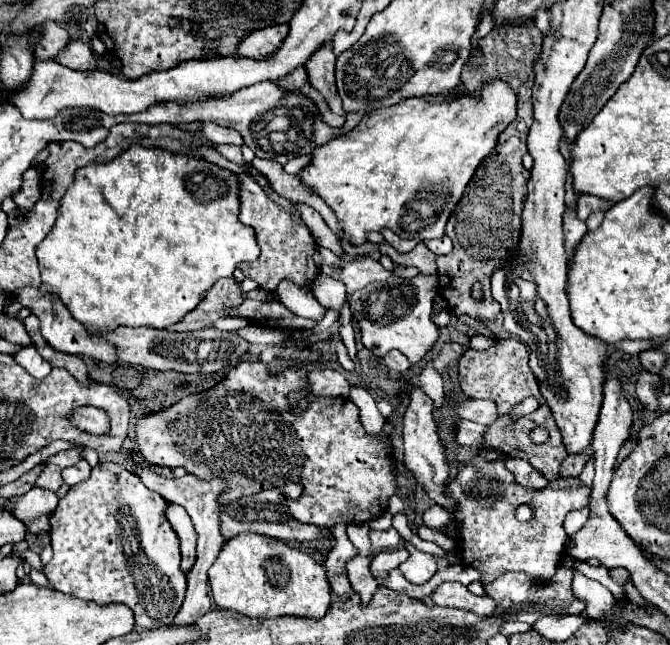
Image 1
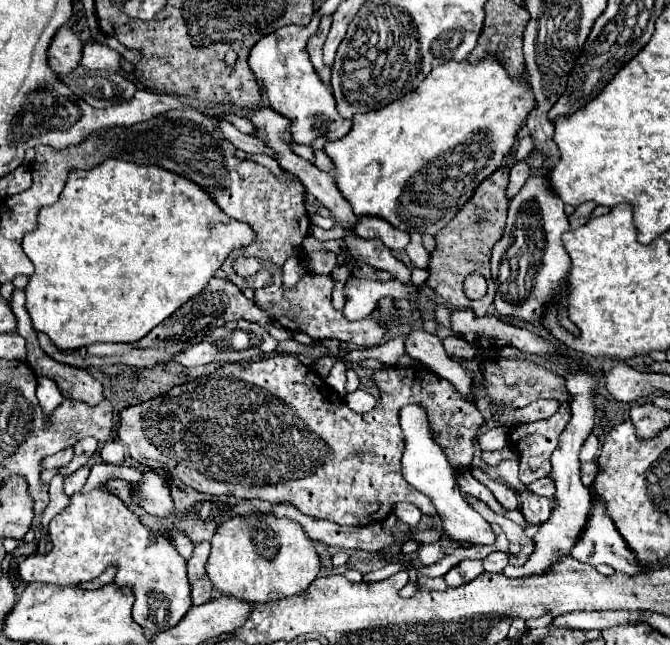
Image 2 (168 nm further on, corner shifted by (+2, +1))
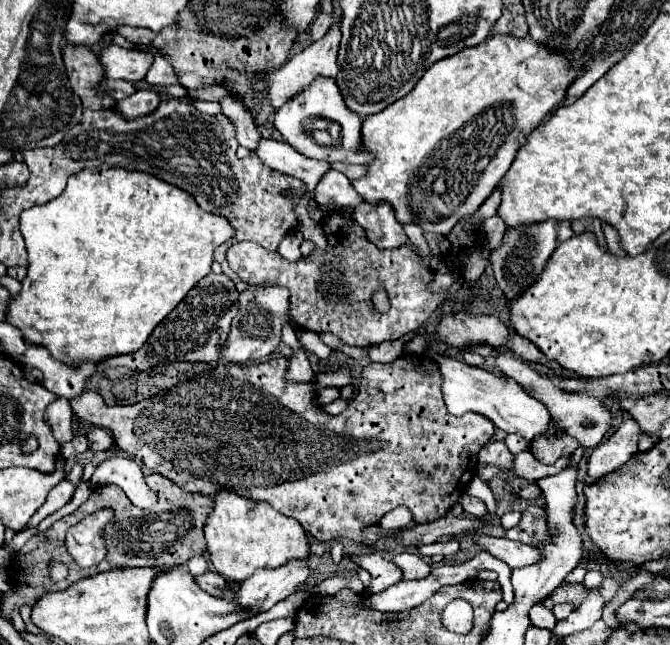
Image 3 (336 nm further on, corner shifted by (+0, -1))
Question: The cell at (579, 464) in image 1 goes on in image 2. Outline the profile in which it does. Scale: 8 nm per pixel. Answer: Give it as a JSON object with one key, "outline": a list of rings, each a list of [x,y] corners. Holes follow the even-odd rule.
{"outline":[[[545,476],[545,478],[541,478],[541,480],[535,480],[535,482],[531,482],[529,486],[527,486],[527,490],[529,492],[533,492],[533,494],[537,494],[537,496],[543,496],[543,498],[551,498],[555,492],[555,486],[551,484],[551,480],[549,480],[549,476]]]}

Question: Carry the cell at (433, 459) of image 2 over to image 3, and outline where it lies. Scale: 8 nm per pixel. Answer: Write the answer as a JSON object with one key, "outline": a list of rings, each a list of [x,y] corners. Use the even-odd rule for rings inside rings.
{"outline":[[[481,534],[475,544],[497,556],[499,560],[507,562],[509,568],[523,568],[523,566],[529,566],[529,564],[535,564],[539,558],[541,558],[541,552],[535,548],[535,546],[527,546],[527,544],[521,544],[521,542],[515,542],[515,540],[509,540],[509,538],[497,538],[497,536],[489,536],[489,534]]]}

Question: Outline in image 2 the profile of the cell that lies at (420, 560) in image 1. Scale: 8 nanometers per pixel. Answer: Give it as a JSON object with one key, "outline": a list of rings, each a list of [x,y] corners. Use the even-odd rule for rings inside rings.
{"outline":[[[429,544],[429,546],[423,546],[423,548],[419,550],[419,558],[421,558],[423,566],[435,564],[435,562],[441,558],[441,546],[439,546],[439,544]]]}

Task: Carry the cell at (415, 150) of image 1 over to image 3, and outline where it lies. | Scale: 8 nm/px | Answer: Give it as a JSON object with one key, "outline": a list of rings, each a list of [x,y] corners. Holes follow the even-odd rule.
{"outline":[[[491,36],[487,38],[483,44],[475,46],[475,48],[465,48],[441,62],[435,62],[425,74],[423,78],[417,82],[417,86],[401,100],[393,102],[391,106],[387,106],[383,112],[375,114],[375,116],[367,116],[363,122],[363,130],[361,130],[361,150],[373,154],[373,162],[367,166],[367,174],[359,180],[353,180],[353,188],[359,192],[359,196],[367,202],[367,204],[379,204],[379,202],[389,202],[395,210],[395,218],[401,224],[417,224],[421,226],[423,232],[435,232],[435,234],[449,234],[449,230],[459,222],[459,218],[473,214],[483,202],[485,198],[495,190],[495,186],[501,182],[501,178],[505,176],[505,172],[509,170],[517,150],[525,144],[525,136],[529,132],[535,130],[535,126],[539,126],[545,118],[547,112],[551,112],[563,98],[565,92],[569,88],[569,84],[581,74],[581,64],[585,62],[585,58],[571,62],[567,56],[563,54],[555,54],[549,52],[547,48],[543,48],[541,44],[533,42],[529,36],[527,38],[513,38],[513,36]]]}

